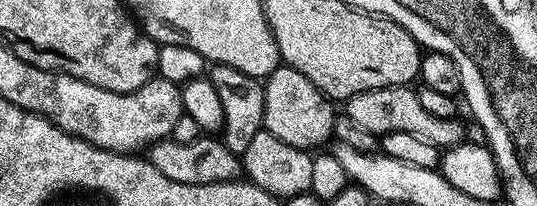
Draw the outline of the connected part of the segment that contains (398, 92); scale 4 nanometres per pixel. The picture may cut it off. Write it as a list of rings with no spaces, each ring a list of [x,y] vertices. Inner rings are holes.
[[[409,85],[389,86],[372,92],[360,92],[356,96],[345,99],[346,114],[354,126],[367,130],[370,134],[381,136],[388,132],[412,132],[412,136],[420,136],[439,148],[457,146],[463,141],[461,121],[458,118],[440,118],[432,116],[420,105],[417,89]]]

